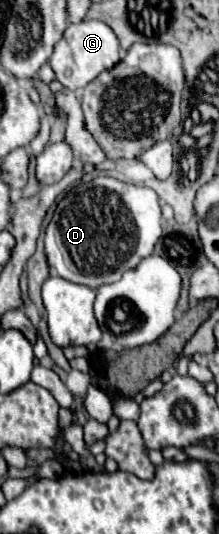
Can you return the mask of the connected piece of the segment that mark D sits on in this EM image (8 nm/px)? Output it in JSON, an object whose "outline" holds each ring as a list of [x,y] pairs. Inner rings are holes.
{"outline":[[[98,176],[94,180],[74,186],[56,206],[56,212],[46,226],[44,248],[48,266],[62,278],[84,284],[90,288],[100,288],[104,284],[116,282],[122,278],[126,270],[136,268],[136,264],[154,252],[154,244],[160,238],[162,230],[162,214],[160,214],[160,200],[154,190],[144,186],[134,186],[120,182],[110,176]]]}

